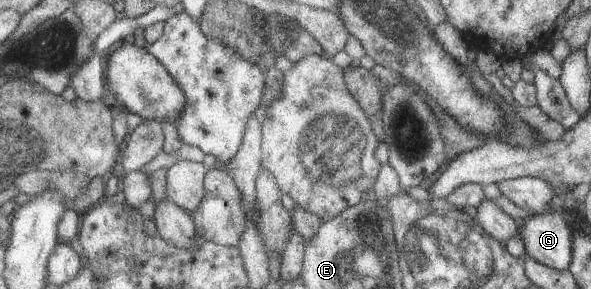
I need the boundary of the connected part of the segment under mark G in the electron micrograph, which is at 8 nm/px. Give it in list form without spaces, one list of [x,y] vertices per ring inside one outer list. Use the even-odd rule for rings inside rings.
[[[561,213],[528,216],[518,228],[524,252],[550,269],[567,269],[572,259],[572,230]]]

